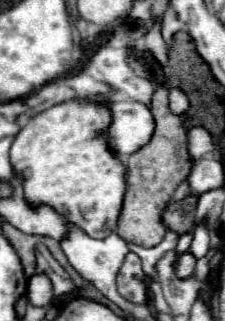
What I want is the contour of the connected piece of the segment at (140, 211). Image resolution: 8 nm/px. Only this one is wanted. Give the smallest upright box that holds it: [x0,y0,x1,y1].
[119,85,193,247]

